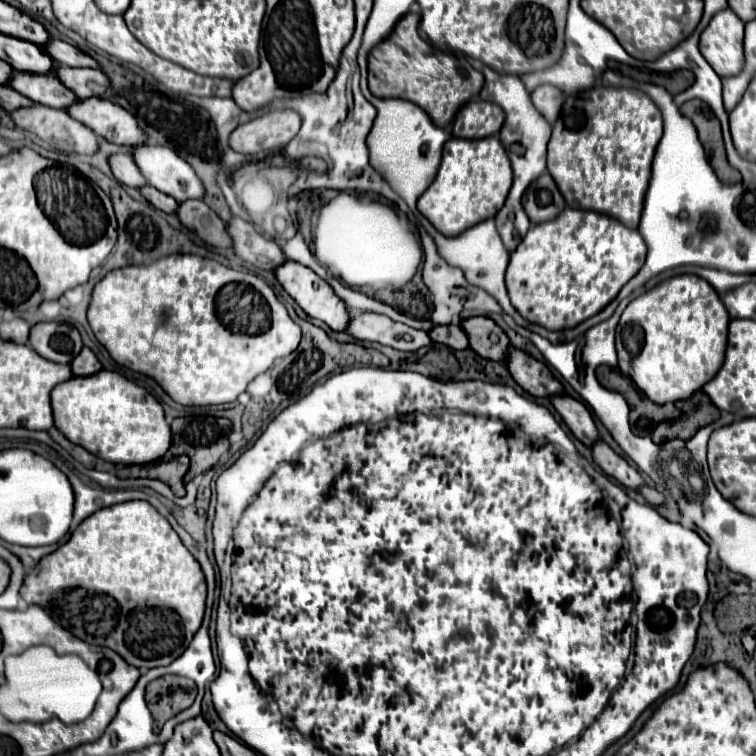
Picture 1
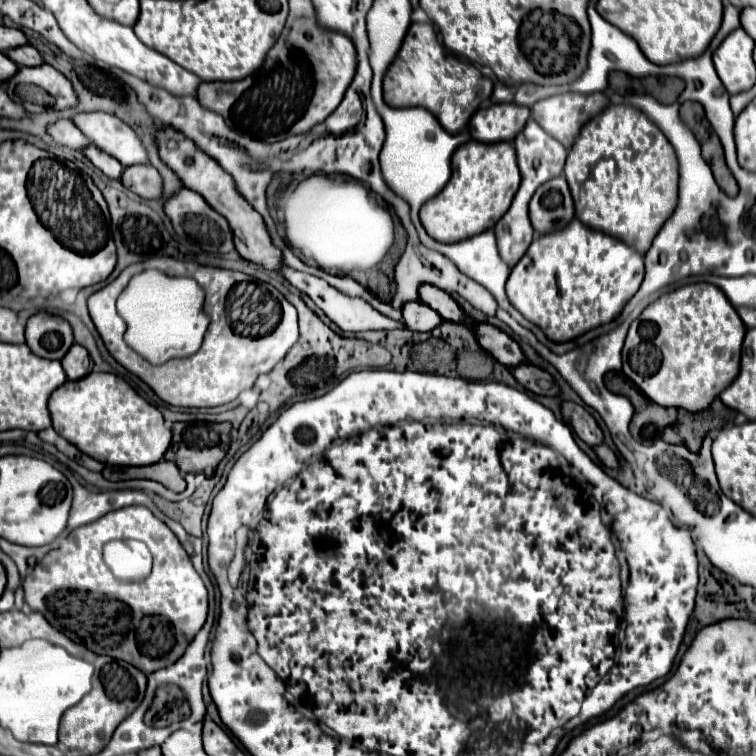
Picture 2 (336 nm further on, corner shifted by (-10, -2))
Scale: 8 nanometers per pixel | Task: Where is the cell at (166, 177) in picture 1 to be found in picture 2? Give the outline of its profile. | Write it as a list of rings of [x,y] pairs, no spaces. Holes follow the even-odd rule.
[[[104,111],[78,113],[72,117],[72,123],[102,151],[118,159],[122,165],[148,163],[144,147],[140,145],[136,133],[124,125],[118,117],[112,117]]]

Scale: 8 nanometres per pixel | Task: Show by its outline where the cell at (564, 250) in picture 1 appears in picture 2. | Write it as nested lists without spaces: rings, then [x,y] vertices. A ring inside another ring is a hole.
[[[574,219],[560,233],[540,235],[532,241],[528,253],[510,271],[510,277],[506,281],[506,295],[510,303],[528,321],[538,325],[550,341],[566,343],[616,319],[624,309],[624,305],[630,301],[630,297],[638,291],[642,279],[644,279],[644,259],[640,253],[636,253],[622,241],[606,233],[594,231],[582,225],[578,219]]]

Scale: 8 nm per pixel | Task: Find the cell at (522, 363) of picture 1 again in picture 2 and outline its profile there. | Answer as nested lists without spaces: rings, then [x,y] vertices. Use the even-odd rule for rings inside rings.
[[[476,323],[474,335],[476,335],[476,341],[480,343],[480,347],[506,367],[514,367],[514,365],[520,365],[526,361],[518,343],[512,337],[508,337],[504,331],[500,331],[498,327],[494,327],[490,323]]]

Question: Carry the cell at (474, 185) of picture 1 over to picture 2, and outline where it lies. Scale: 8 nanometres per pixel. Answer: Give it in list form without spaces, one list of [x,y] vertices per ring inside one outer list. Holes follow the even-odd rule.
[[[468,141],[452,155],[452,177],[446,187],[420,209],[420,221],[426,233],[444,243],[474,237],[492,229],[496,221],[508,211],[520,185],[520,171],[516,165],[516,151],[512,143],[478,143]]]

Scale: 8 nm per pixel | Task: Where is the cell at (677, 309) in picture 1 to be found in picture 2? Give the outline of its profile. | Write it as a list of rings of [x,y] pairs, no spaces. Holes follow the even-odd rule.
[[[710,283],[684,285],[672,293],[664,293],[642,315],[630,325],[624,349],[622,349],[622,371],[632,379],[642,393],[662,407],[682,407],[686,411],[704,411],[710,403],[736,379],[740,371],[740,349],[746,333],[744,321],[740,321],[736,309],[728,297]]]

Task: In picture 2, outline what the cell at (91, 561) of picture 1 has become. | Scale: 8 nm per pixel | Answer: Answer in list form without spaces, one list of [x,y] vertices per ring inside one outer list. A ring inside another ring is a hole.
[[[138,505],[124,507],[120,511],[110,511],[94,523],[72,529],[70,535],[60,541],[60,547],[48,551],[46,557],[38,561],[36,571],[32,571],[24,579],[22,589],[24,589],[24,601],[30,605],[30,609],[40,611],[46,617],[46,621],[54,629],[60,629],[60,633],[64,633],[68,639],[82,643],[86,649],[98,655],[122,659],[146,675],[178,661],[186,651],[186,647],[190,645],[190,641],[194,639],[194,635],[202,629],[208,615],[208,591],[200,575],[194,571],[180,541],[160,519],[156,519],[146,507]],[[116,537],[136,537],[140,541],[136,539],[118,541]],[[104,541],[108,543],[104,545]],[[100,549],[104,561],[100,561]],[[148,549],[152,549],[152,553]],[[152,555],[154,555],[154,565],[152,565]],[[108,569],[120,581],[116,581],[108,573]],[[144,577],[146,581],[142,581]],[[126,581],[138,581],[138,583],[126,583]]]

